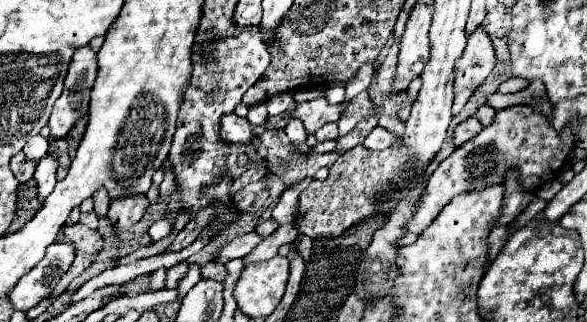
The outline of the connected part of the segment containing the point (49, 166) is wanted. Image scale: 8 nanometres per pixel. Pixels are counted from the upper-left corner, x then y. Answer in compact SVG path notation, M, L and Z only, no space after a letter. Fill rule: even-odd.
M46 155L36 167L34 179L36 179L36 191L38 191L40 201L44 201L52 193L52 189L56 185L56 167L58 167L58 163L50 155Z

